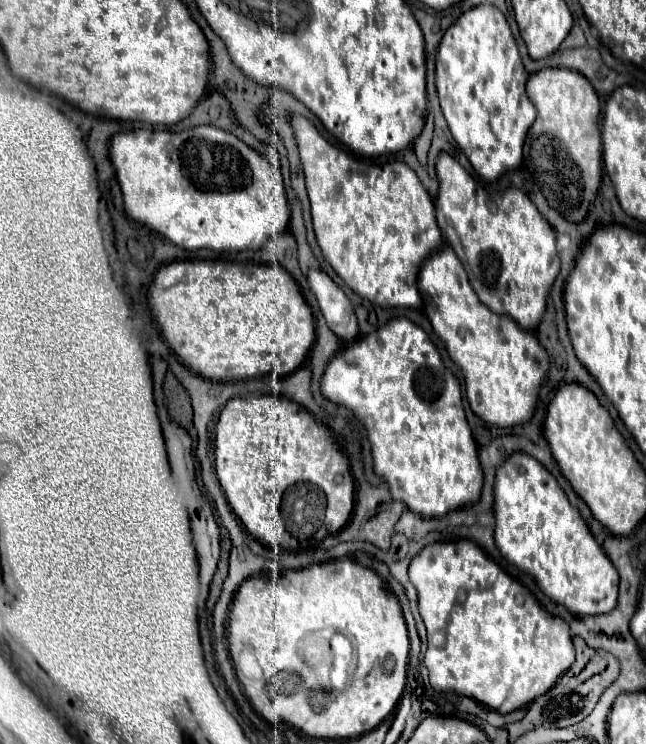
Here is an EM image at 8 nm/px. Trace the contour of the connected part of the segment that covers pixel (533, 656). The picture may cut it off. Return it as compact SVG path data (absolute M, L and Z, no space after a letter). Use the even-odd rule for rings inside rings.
M474 541L430 543L410 561L408 571L418 591L418 611L427 630L424 665L430 673L430 685L436 691L454 691L498 713L510 713L546 693L574 663L568 623L550 615L525 585L504 572Z

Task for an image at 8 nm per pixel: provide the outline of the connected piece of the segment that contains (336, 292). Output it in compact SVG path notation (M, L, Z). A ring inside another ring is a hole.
M308 269L308 285L318 299L320 311L328 323L328 327L342 339L354 341L358 337L358 323L354 309L344 295L344 291L320 269Z

